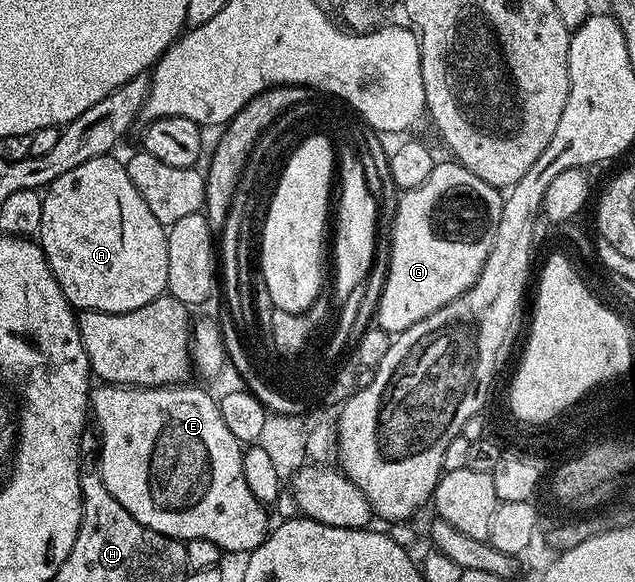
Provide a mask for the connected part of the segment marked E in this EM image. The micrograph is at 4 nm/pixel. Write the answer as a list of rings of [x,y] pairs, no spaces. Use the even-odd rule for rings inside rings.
[[[102,384],[92,394],[92,418],[98,421],[98,430],[102,433],[102,467],[100,473],[108,492],[132,512],[140,524],[152,528],[169,538],[185,540],[188,538],[203,538],[212,540],[223,552],[230,550],[243,550],[249,552],[255,550],[259,544],[268,536],[268,525],[266,526],[267,507],[252,496],[252,488],[248,488],[248,480],[244,480],[244,468],[242,467],[243,443],[226,427],[224,416],[220,412],[216,398],[197,390],[191,384],[179,384],[177,386],[115,386],[113,384]]]

